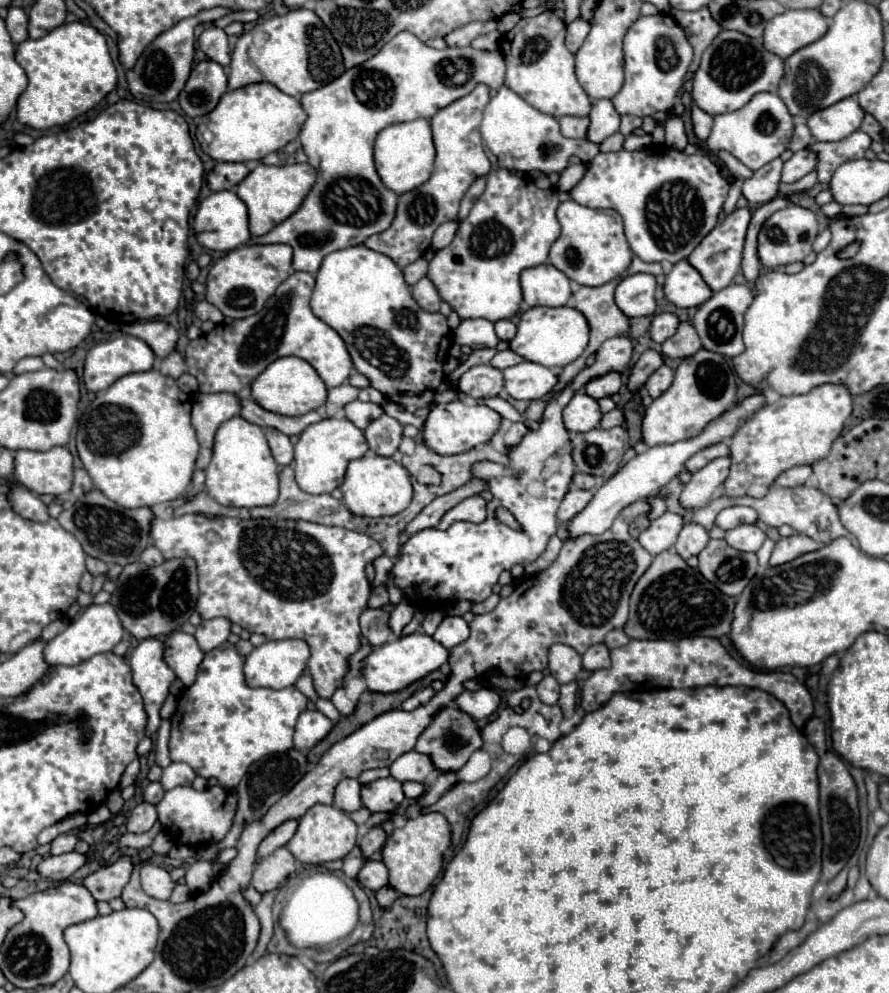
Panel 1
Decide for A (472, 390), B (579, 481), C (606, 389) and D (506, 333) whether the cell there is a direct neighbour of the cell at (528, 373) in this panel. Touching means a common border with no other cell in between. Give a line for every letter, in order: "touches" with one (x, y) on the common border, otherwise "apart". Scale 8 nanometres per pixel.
A: touches (503, 381)
B: apart
C: apart
D: apart

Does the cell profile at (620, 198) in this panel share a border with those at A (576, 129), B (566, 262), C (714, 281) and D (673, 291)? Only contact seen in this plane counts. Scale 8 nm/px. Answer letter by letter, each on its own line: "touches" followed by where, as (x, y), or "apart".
A: apart
B: touches (617, 213)
C: touches (704, 237)
D: touches (677, 262)

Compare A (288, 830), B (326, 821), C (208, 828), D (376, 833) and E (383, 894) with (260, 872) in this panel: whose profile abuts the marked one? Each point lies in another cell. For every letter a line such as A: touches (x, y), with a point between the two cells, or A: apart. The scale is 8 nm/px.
A: touches (271, 852)
B: touches (292, 854)
C: apart
D: apart
E: apart

